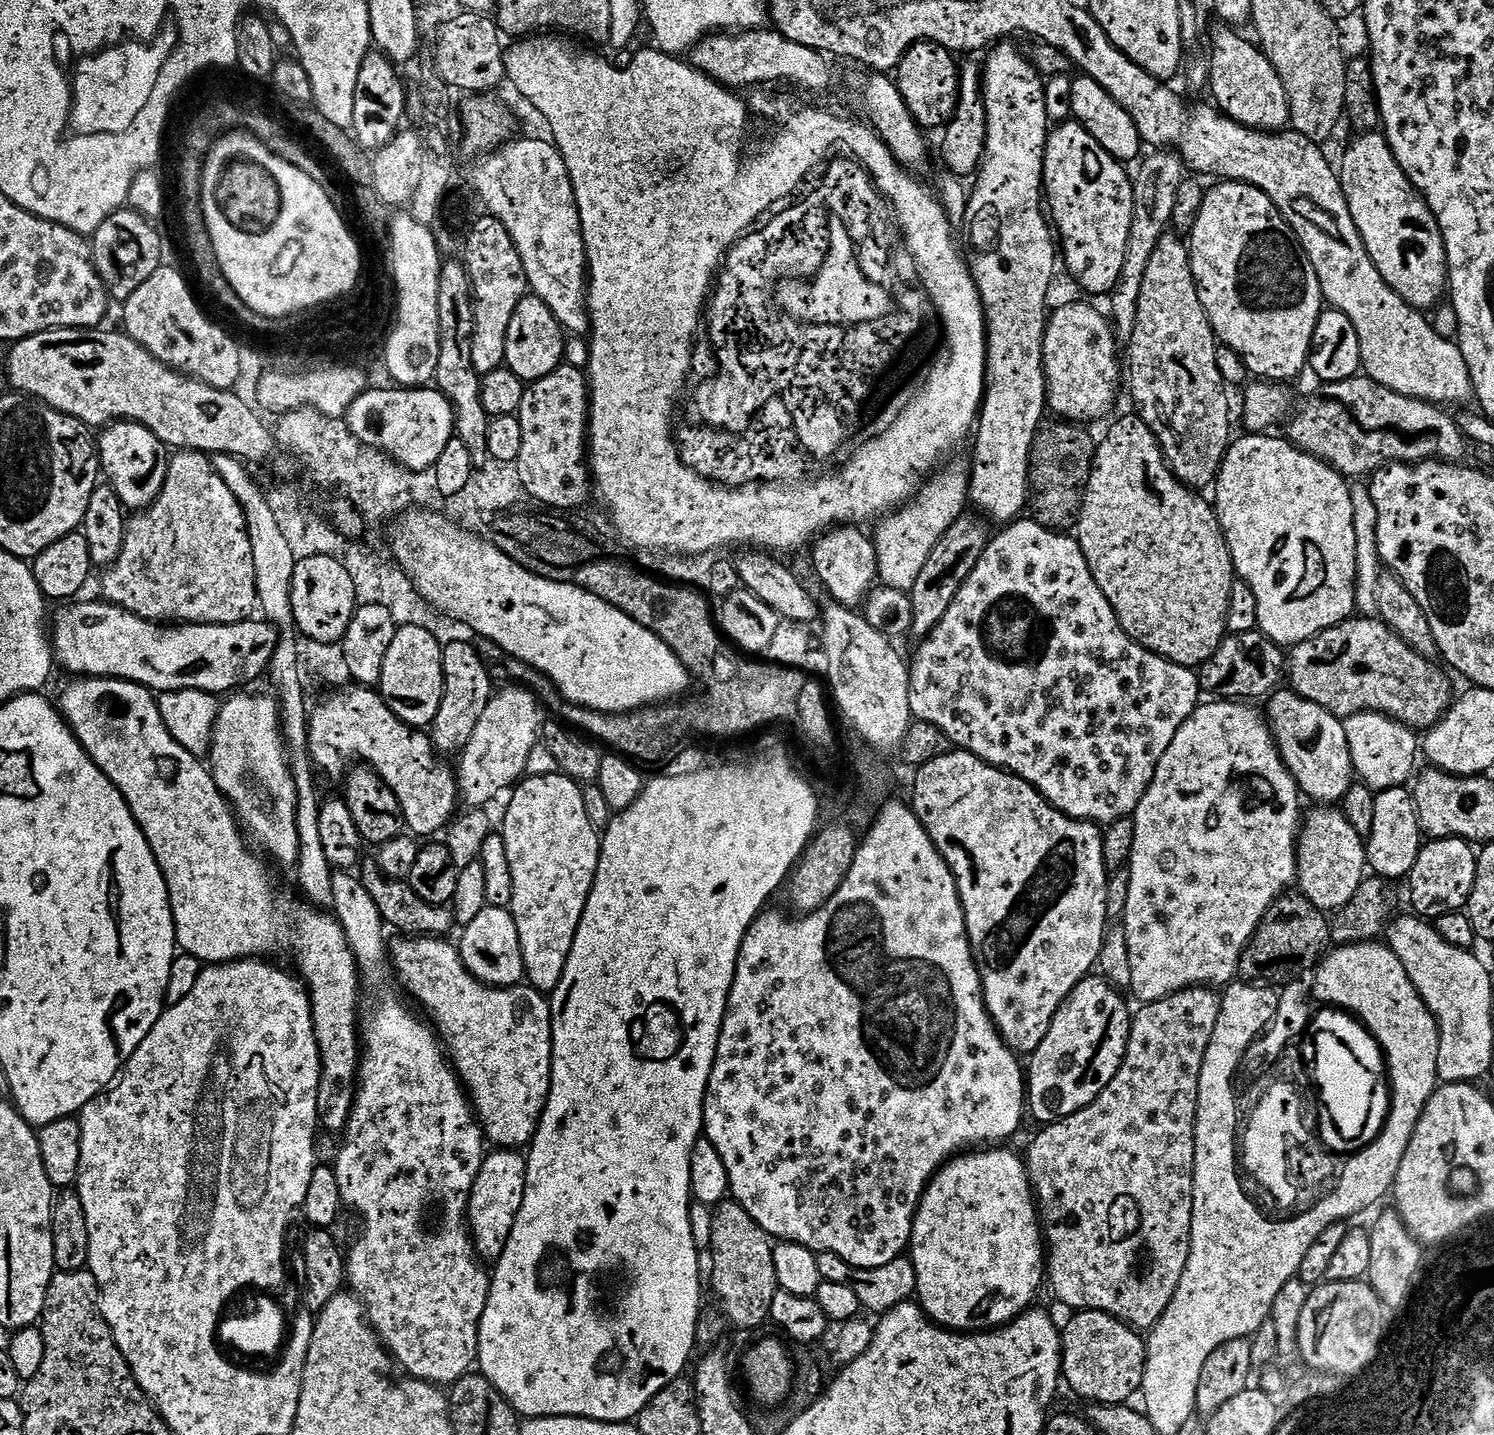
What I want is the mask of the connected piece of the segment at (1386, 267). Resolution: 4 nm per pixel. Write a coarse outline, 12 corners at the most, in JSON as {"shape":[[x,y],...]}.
{"shape":[[1388,137],[1338,164],[1378,274],[1411,308],[1450,284],[1442,230]]}

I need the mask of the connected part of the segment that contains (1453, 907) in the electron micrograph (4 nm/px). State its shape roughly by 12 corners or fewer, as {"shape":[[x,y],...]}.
{"shape":[[1429,839],[1412,867],[1411,911],[1448,918],[1467,909],[1477,853]]}

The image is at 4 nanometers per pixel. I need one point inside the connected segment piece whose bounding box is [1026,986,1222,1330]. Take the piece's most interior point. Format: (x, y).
(1114, 1183)

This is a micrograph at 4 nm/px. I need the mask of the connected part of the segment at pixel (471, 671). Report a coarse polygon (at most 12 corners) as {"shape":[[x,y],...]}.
{"shape":[[464,640],[445,643],[444,697],[430,739],[470,742],[494,695],[490,668]]}

